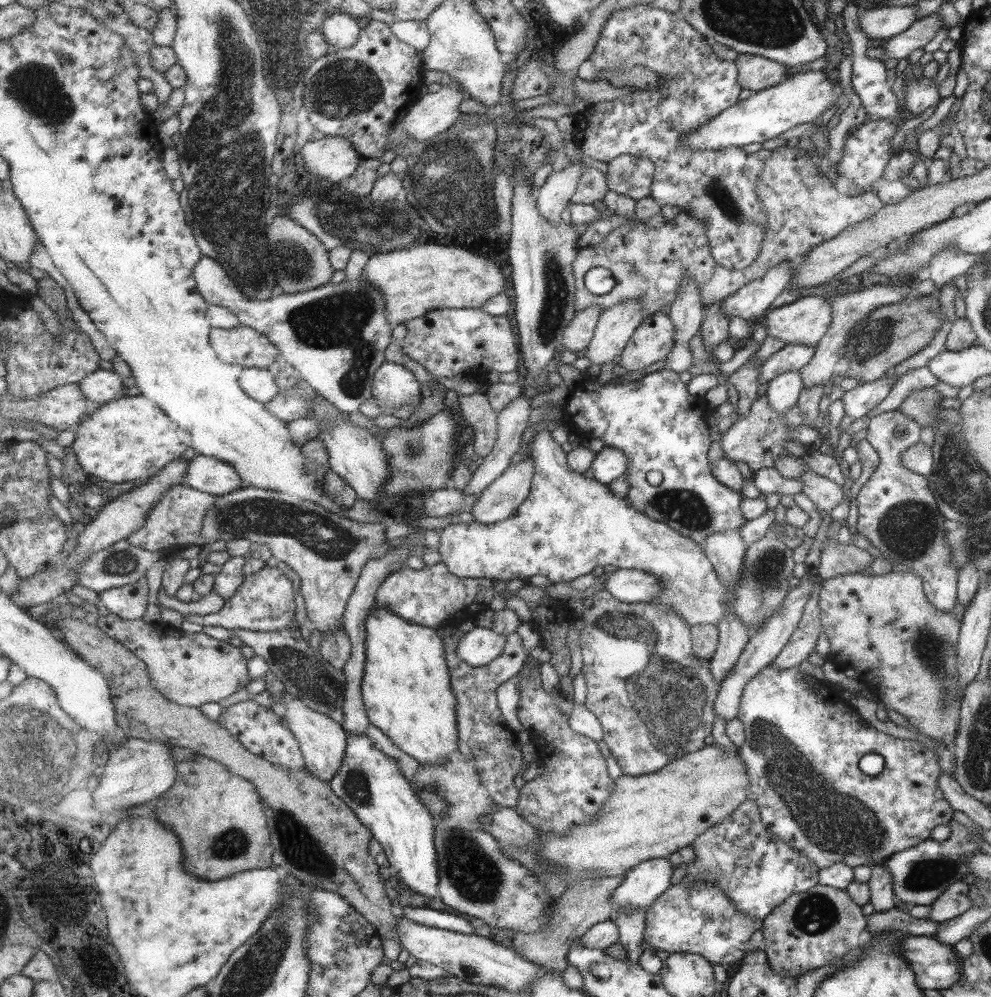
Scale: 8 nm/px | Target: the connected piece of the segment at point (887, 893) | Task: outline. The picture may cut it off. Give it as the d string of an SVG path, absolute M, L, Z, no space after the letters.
M884 864L870 868L870 877L866 883L870 890L869 904L872 904L874 912L886 911L894 907L892 876Z

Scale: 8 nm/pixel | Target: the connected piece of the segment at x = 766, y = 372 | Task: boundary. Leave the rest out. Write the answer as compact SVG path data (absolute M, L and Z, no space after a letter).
M786 344L762 362L758 385L770 381L775 375L785 371L798 371L811 360L815 345Z

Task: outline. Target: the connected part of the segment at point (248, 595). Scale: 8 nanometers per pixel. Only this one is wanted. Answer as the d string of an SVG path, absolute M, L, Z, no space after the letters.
M266 567L256 574L249 575L241 588L226 601L226 605L219 612L207 616L187 614L182 615L182 618L197 625L222 626L227 630L244 628L257 632L285 632L287 627L294 624L295 612L297 604L295 604L293 582L279 568Z

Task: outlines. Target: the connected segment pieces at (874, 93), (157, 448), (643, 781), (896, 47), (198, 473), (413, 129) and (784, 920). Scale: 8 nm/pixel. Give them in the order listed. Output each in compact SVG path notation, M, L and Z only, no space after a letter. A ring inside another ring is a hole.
M847 1L839 6L839 12L843 17L844 31L849 38L847 42L851 45L850 60L852 72L850 85L853 88L853 93L859 98L860 104L868 116L868 120L900 120L900 116L897 113L896 97L891 92L890 81L885 74L884 64L866 56L869 40L865 38L865 34L860 31L857 24L857 7L853 5L853 1Z
M142 394L103 403L75 428L77 431L72 446L80 463L89 474L107 482L131 482L157 476L162 468L183 456L193 441L189 431L182 429L155 401Z
M715 744L707 745L701 750L685 753L685 756L667 763L659 771L651 774L633 777L622 774L617 777L615 789L603 803L600 812L594 814L585 824L572 828L568 834L548 834L539 831L540 840L536 844L524 848L512 846L503 851L521 864L533 868L555 902L576 878L591 875L623 876L636 864L649 859L668 857L673 851L688 847L708 828L724 822L724 819L729 818L732 812L745 802L748 798L749 782L746 766L737 752L724 751ZM549 861L554 864L552 870L548 870L545 865L545 862Z
M931 13L926 17L921 17L915 23L909 25L904 32L899 33L889 40L883 40L879 43L882 49L882 55L889 59L908 58L914 50L923 49L941 29L941 16L937 13Z
M197 453L190 461L188 474L184 476L182 484L223 496L240 489L243 480L233 465L214 456Z
M454 81L451 86L442 87L438 92L427 93L419 98L414 104L412 104L405 112L401 121L404 124L405 130L418 141L427 140L434 136L440 135L445 131L448 131L463 115L461 113L461 104L463 104L463 88L459 81Z
M819 883L808 891L789 895L762 920L762 951L777 976L791 978L842 960L859 946L859 934L865 928L865 916L848 893Z

